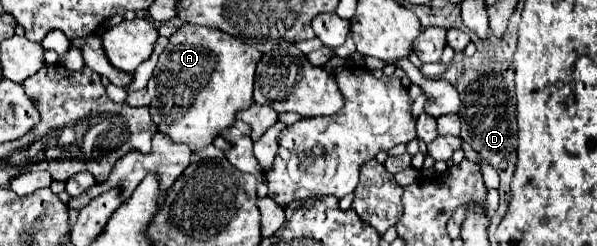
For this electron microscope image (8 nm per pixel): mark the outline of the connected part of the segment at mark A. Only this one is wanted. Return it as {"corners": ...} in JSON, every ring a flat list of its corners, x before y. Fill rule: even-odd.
{"corners":[[183,24,181,28,177,28,177,32,169,36,169,44,159,56,159,62,147,84,147,94,151,96,149,110,157,126,157,132,167,134,173,142,187,144,193,154,213,144,213,140,221,136,223,130,229,130,235,124,237,114,253,104,253,76,259,60,259,50,243,44,241,40,217,28,203,28,191,24]]}

